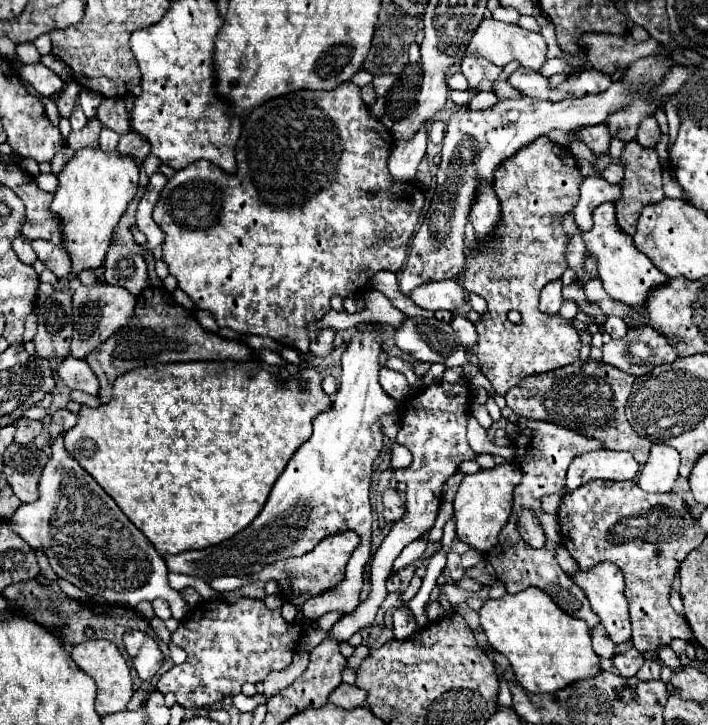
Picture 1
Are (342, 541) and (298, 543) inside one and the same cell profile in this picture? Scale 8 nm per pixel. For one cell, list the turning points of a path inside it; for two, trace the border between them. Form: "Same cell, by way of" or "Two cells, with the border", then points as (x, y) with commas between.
Two cells, with the border (286, 559), (303, 556), (303, 554), (310, 552), (329, 534), (336, 534), (343, 530), (354, 530), (359, 533), (360, 543), (349, 560)

